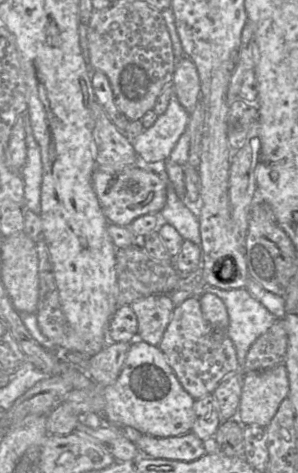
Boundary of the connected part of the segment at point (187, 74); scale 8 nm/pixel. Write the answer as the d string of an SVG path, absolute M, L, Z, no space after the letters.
M187 56L177 60L172 88L179 103L190 114L200 101L201 83L194 62Z

